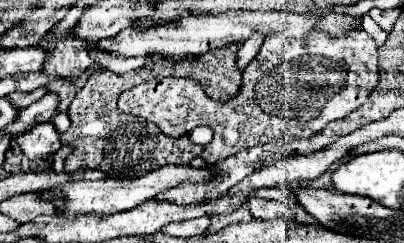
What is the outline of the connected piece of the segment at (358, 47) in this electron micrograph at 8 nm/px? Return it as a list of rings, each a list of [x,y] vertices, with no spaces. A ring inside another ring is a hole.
[[[363,27],[347,31],[343,37],[331,37],[325,31],[311,31],[309,37],[303,39],[293,39],[285,49],[279,49],[279,37],[271,33],[265,43],[261,45],[257,57],[247,65],[243,73],[243,85],[241,91],[235,99],[227,103],[217,103],[209,99],[201,85],[191,81],[191,79],[181,79],[181,77],[153,77],[151,81],[139,83],[119,95],[119,109],[129,115],[139,115],[147,121],[157,123],[163,133],[171,137],[181,137],[195,129],[197,125],[209,125],[215,133],[213,141],[205,147],[203,159],[209,165],[215,165],[217,161],[235,155],[237,151],[253,145],[263,145],[273,141],[275,137],[311,137],[317,131],[321,131],[327,123],[337,121],[347,117],[351,111],[359,109],[369,93],[375,89],[379,81],[379,71],[377,71],[377,43],[375,39],[363,31]]]

